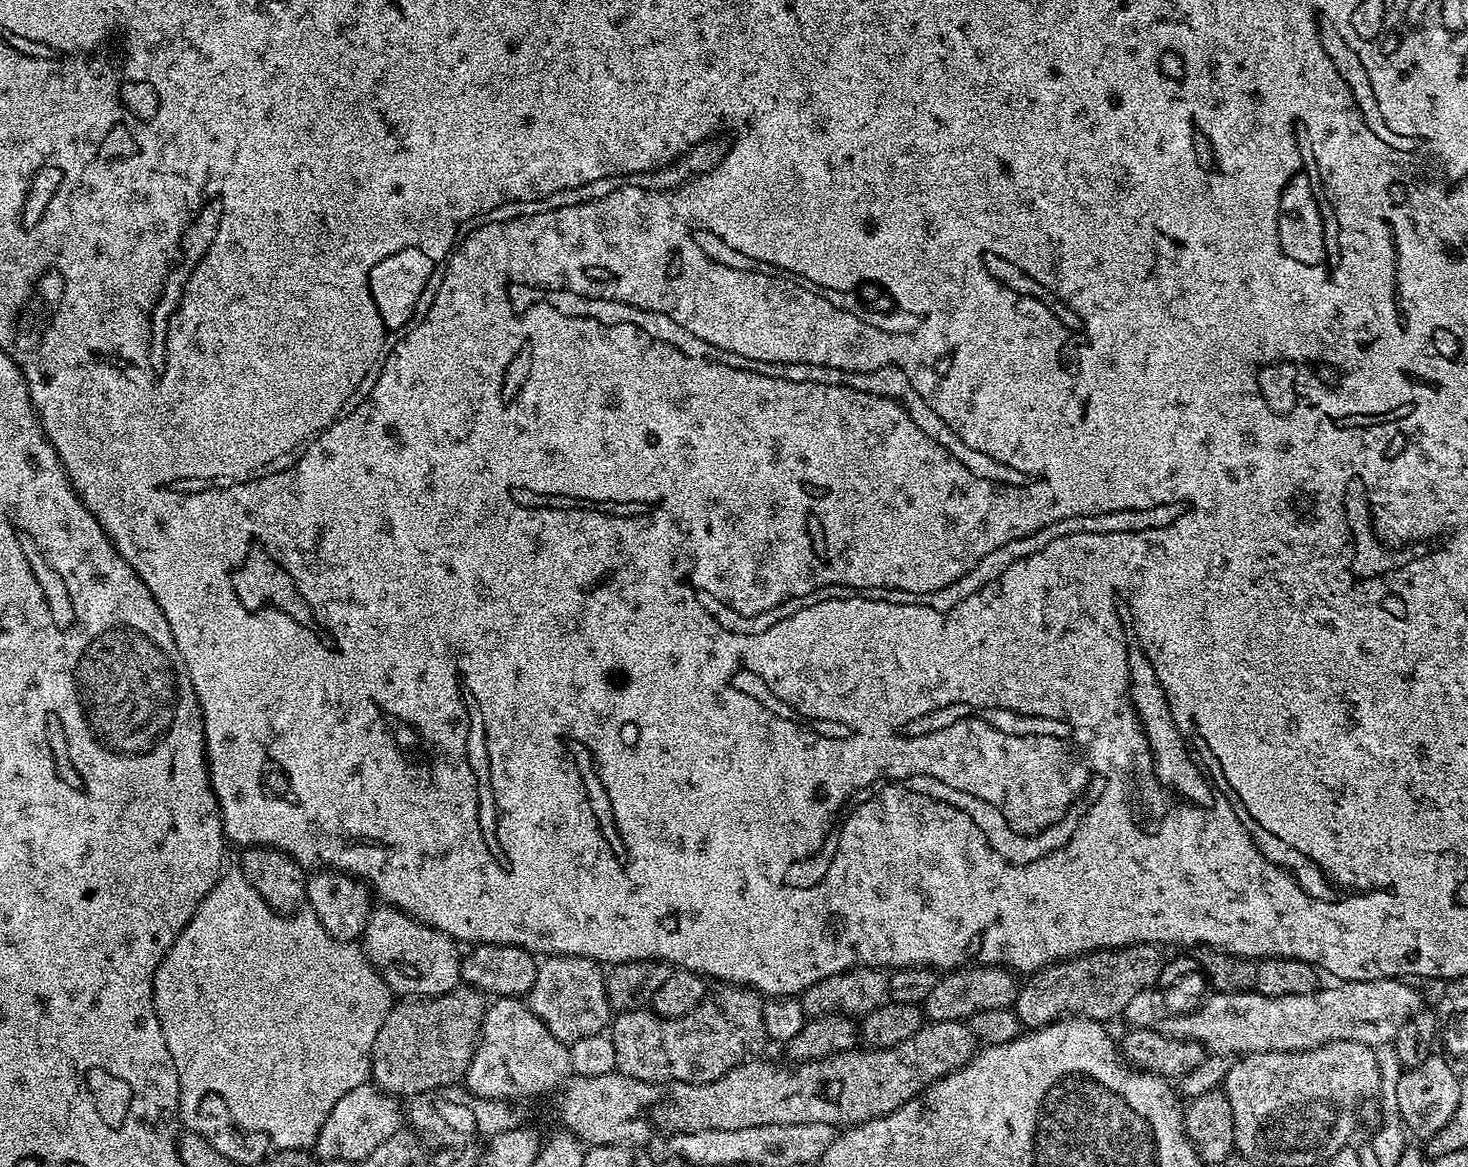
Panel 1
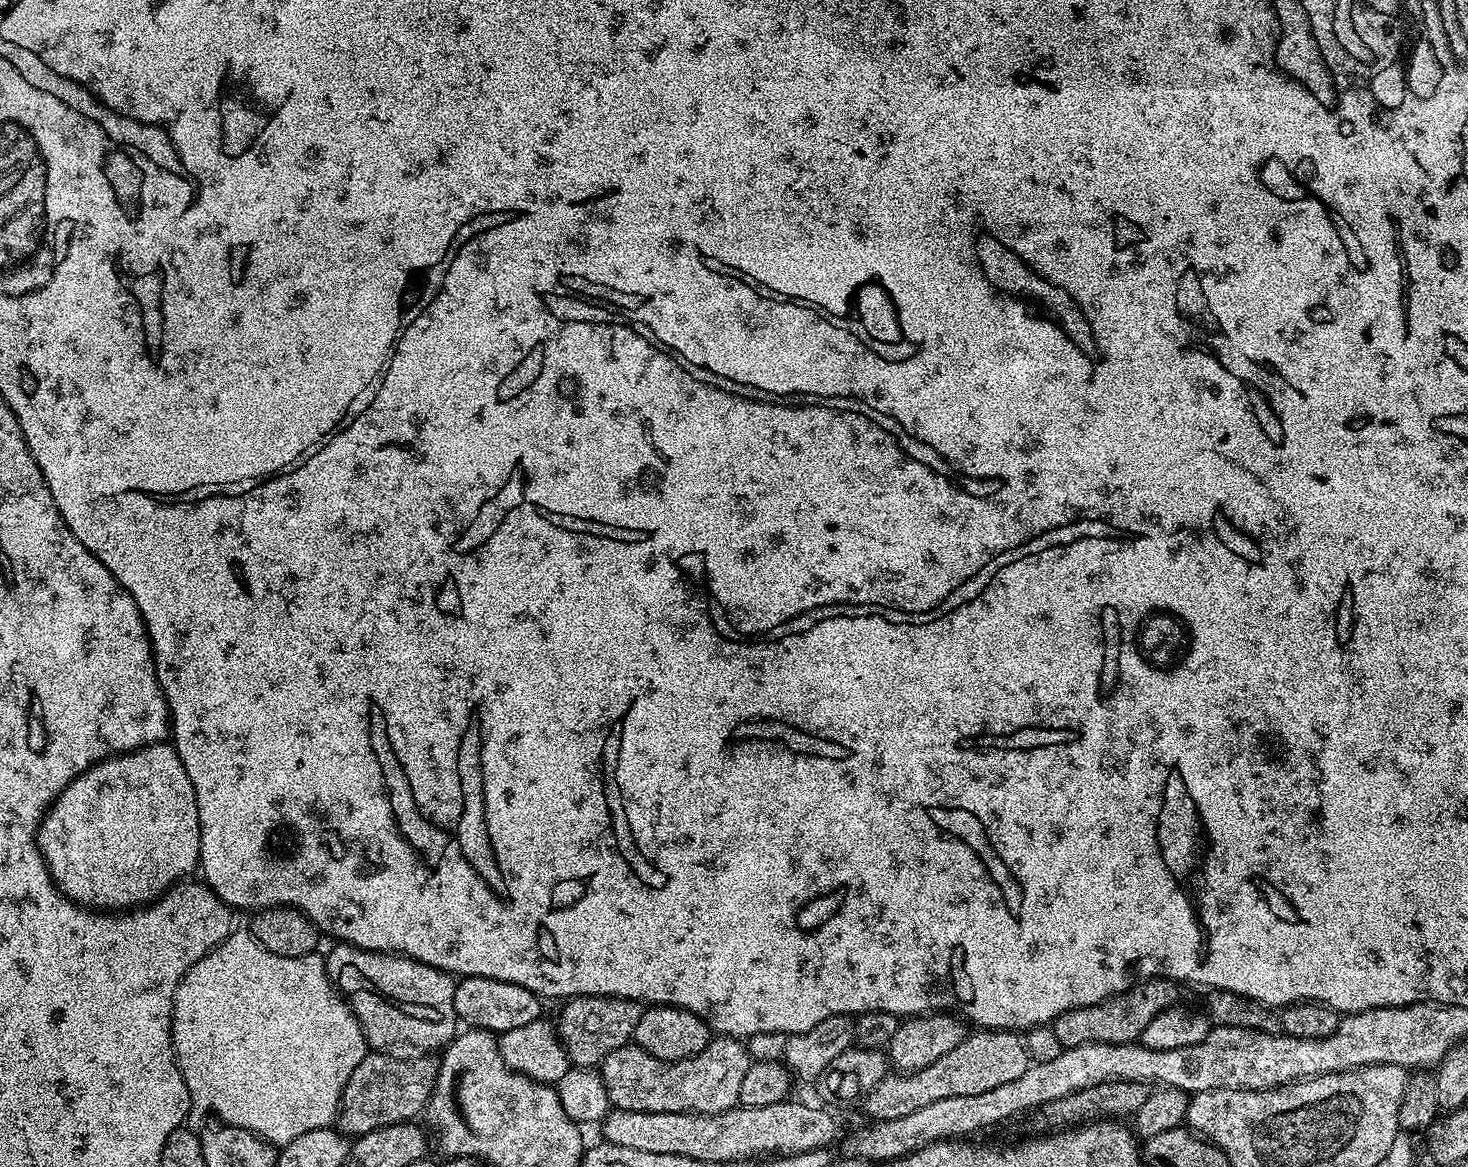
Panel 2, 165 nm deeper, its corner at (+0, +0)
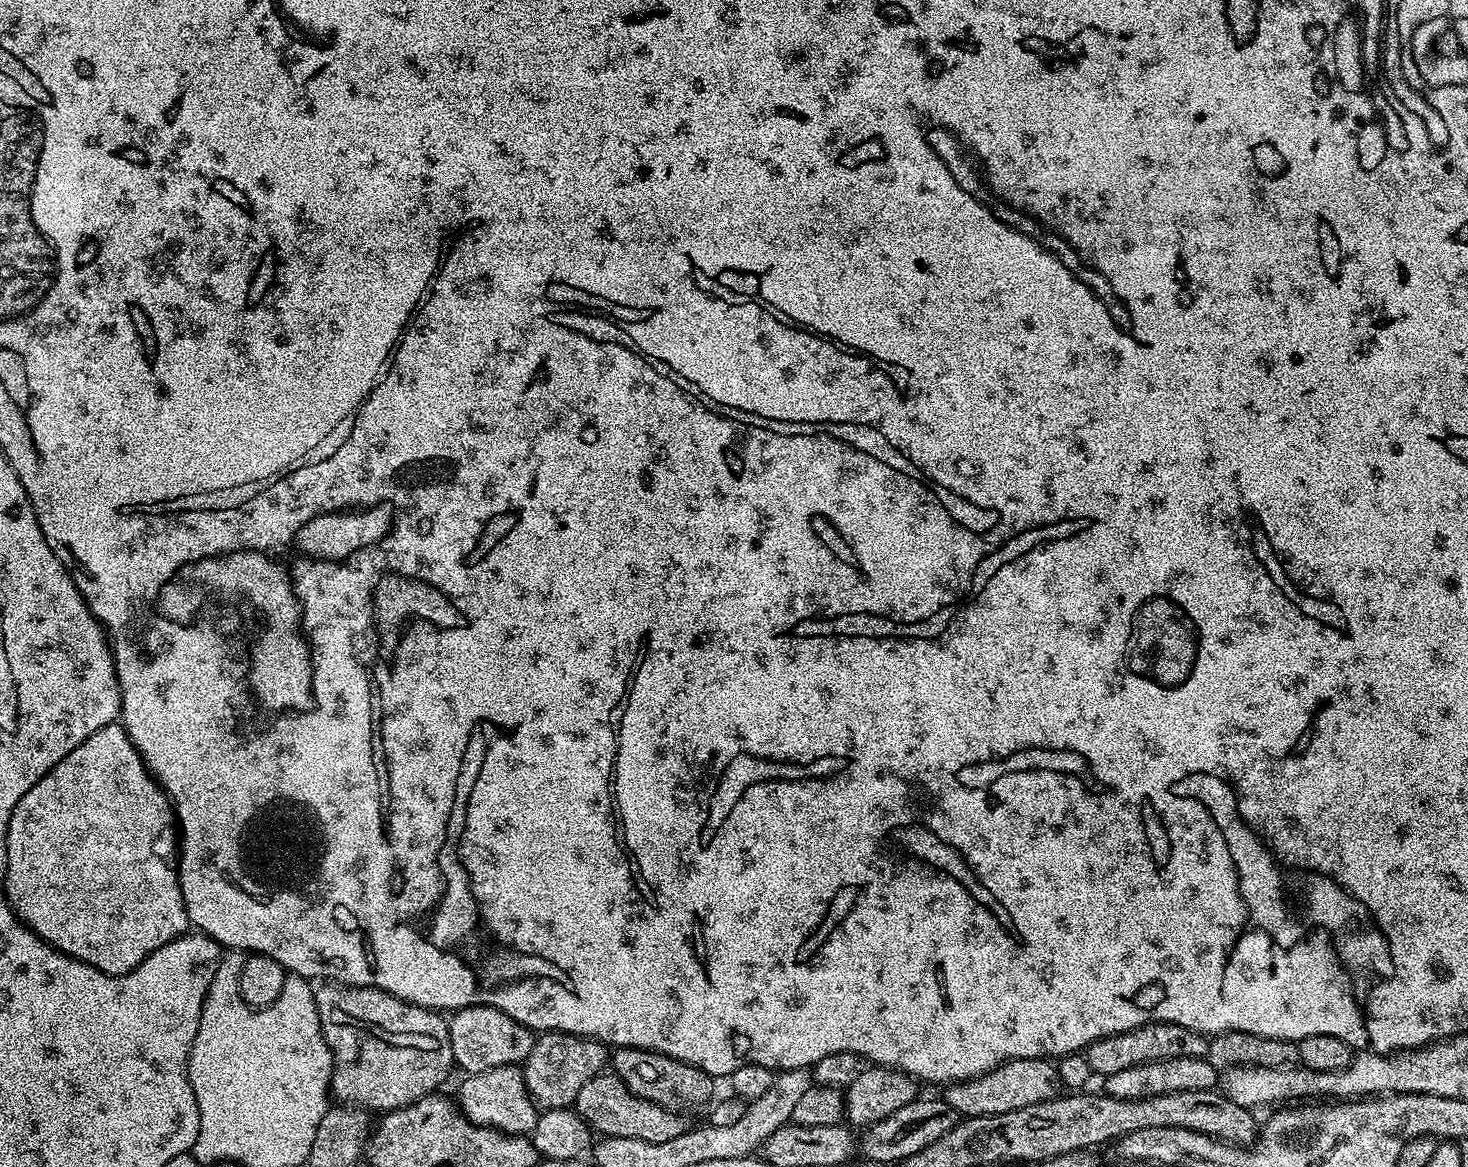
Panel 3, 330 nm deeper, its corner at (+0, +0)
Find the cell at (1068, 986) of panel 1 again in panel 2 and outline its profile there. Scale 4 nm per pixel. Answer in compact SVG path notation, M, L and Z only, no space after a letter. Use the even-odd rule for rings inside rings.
M1156 976L1145 980L1148 981L1140 985L1137 983L1131 990L1109 996L1100 1004L1089 1008L1075 1008L1053 1020L1050 1026L1058 1038L1061 1049L1083 1044L1131 1044L1139 1041L1140 1035L1152 1022L1152 1018L1163 1010L1173 1009L1179 1003L1177 1001L1181 988L1167 977Z

